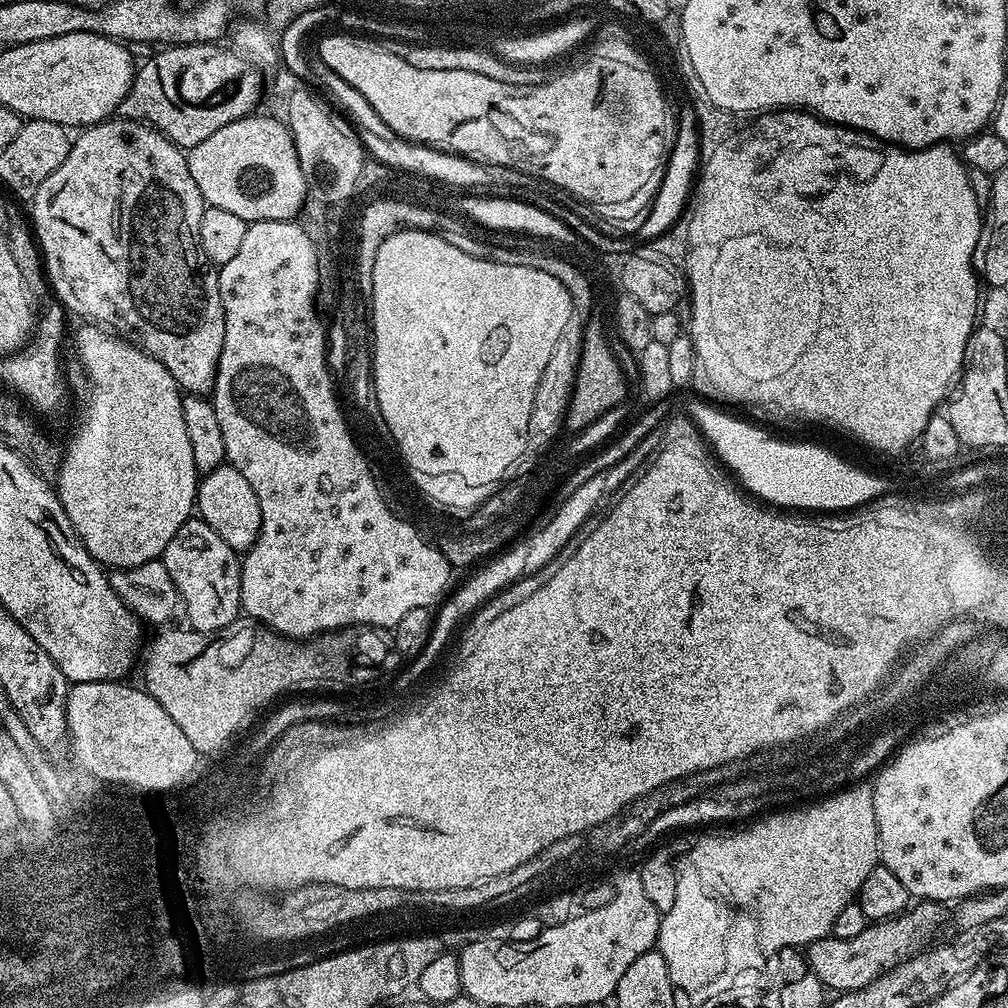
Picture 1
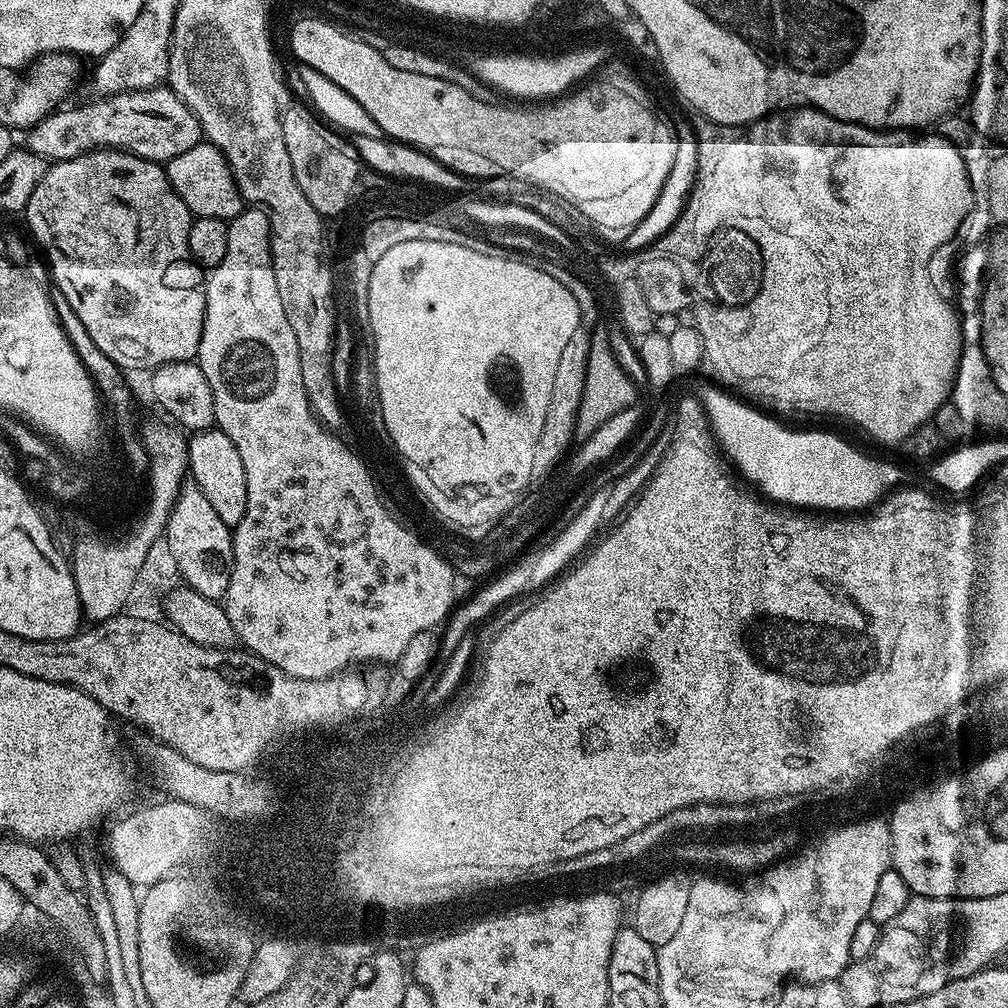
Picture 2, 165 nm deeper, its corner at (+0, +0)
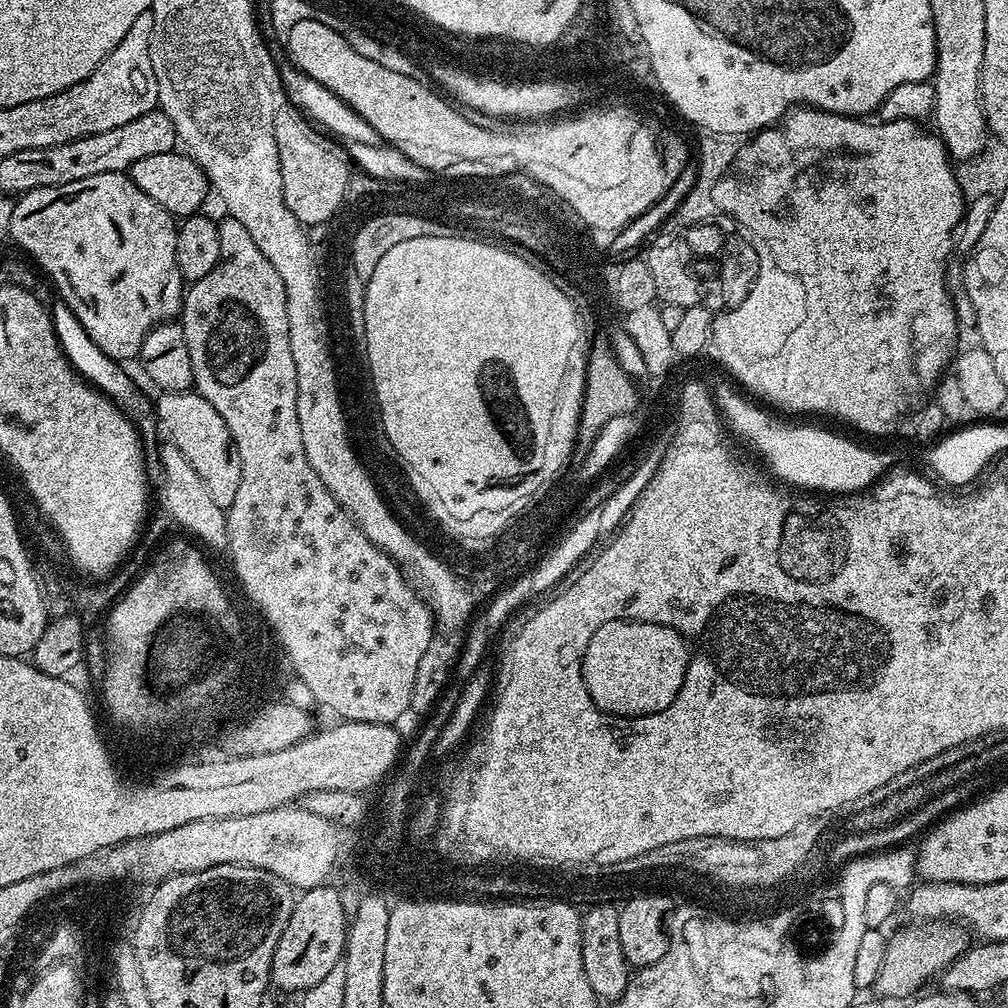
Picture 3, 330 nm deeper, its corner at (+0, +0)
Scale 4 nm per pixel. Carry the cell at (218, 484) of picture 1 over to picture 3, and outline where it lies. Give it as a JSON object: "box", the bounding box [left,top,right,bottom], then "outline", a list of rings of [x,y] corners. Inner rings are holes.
{"box":[154,390,242,510],"outline":[[[195,390],[161,391],[159,395],[154,400],[159,427],[168,431],[167,439],[178,446],[186,462],[194,466],[198,478],[202,478],[206,491],[214,497],[217,506],[226,510],[238,495],[238,482],[242,482],[242,462],[230,430],[226,422],[222,422],[222,414],[218,414],[218,410],[214,410],[214,406],[210,406],[210,402],[206,402],[206,398],[202,398]]]}

